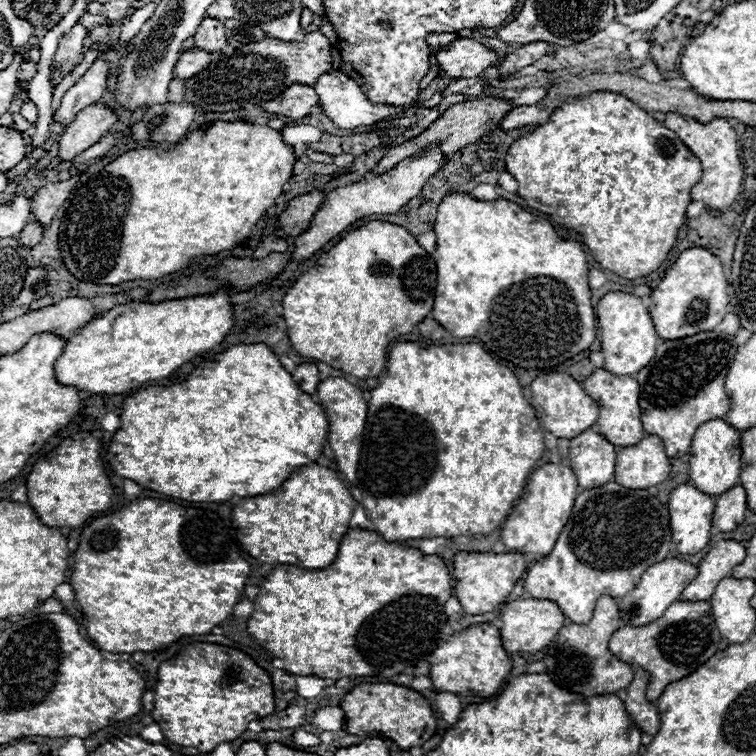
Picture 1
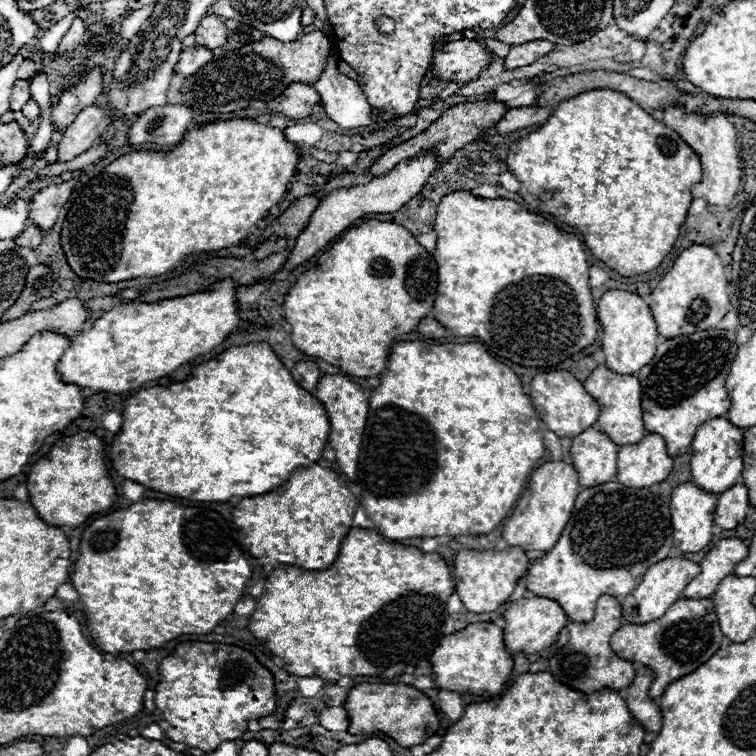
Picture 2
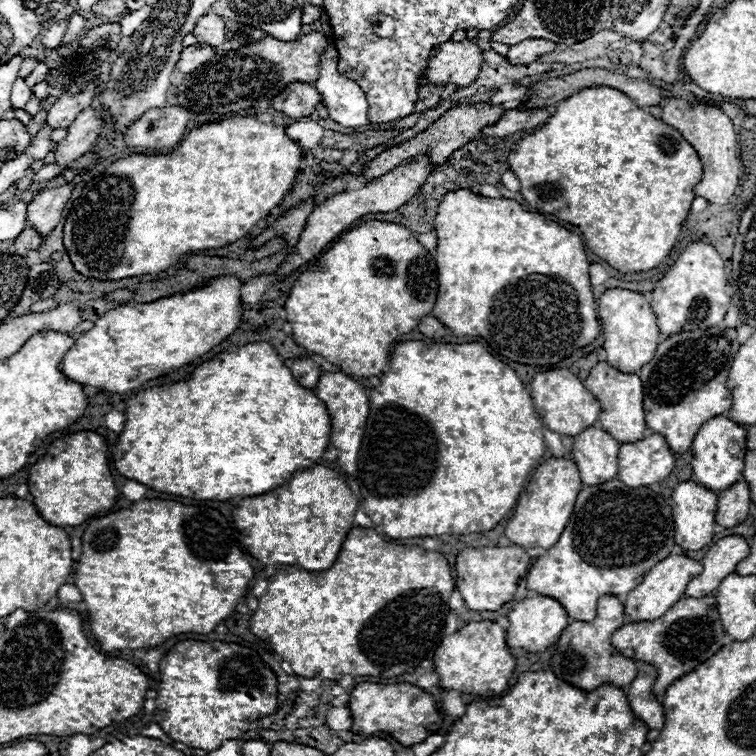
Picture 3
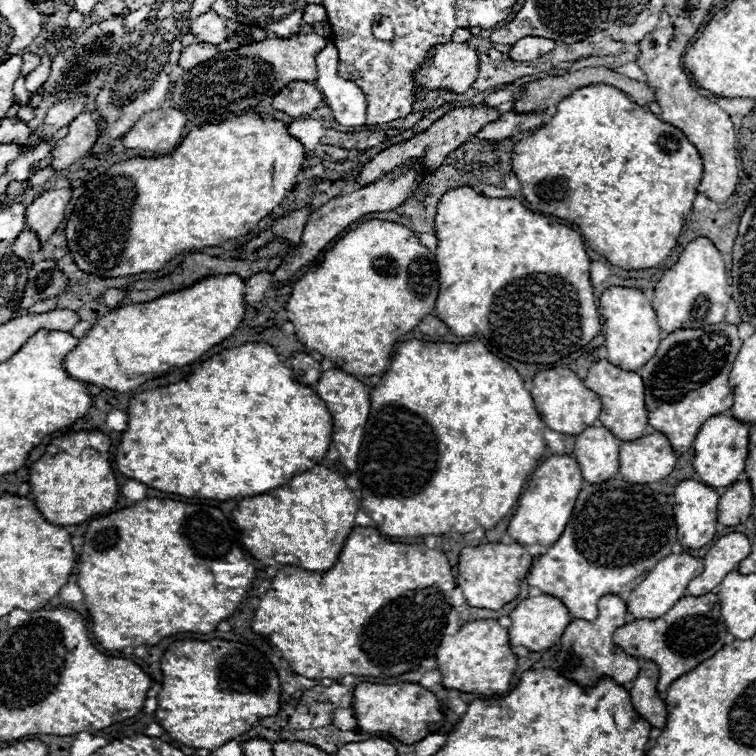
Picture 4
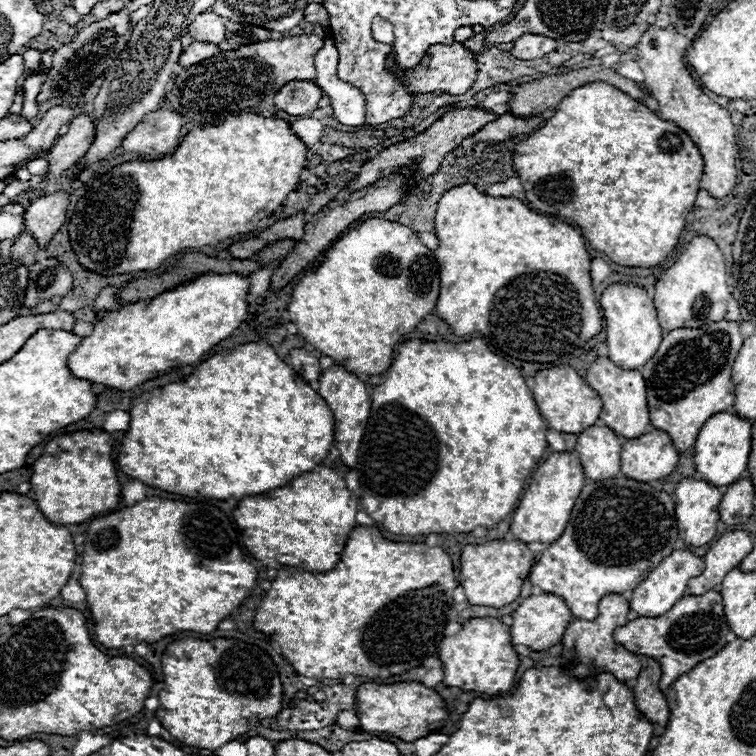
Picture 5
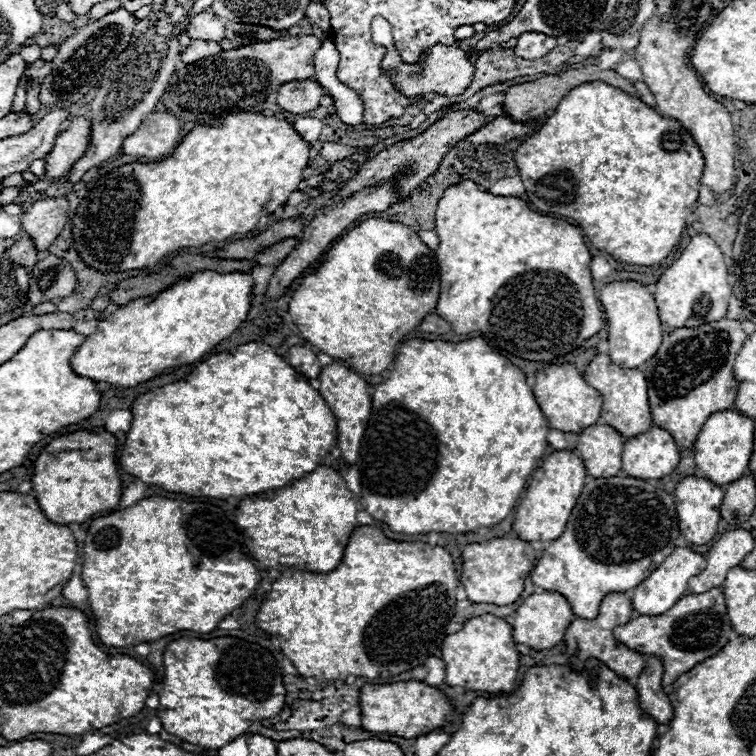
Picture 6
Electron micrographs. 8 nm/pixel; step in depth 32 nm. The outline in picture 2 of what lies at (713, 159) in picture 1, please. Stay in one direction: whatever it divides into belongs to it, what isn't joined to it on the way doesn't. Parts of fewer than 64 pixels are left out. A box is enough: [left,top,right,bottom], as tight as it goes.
[662,108,742,206]

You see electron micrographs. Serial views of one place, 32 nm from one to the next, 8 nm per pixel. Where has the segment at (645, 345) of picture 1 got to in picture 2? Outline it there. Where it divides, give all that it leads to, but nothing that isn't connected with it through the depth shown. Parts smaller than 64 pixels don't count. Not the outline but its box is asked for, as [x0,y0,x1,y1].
[598,290,658,374]

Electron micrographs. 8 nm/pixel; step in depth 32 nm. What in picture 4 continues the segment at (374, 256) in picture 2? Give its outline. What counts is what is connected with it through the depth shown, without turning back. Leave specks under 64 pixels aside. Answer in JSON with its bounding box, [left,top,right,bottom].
[286,220,438,376]

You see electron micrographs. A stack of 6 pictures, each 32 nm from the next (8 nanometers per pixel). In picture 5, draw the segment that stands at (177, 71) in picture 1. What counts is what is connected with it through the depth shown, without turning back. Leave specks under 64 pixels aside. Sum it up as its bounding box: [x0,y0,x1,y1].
[180,42,220,68]

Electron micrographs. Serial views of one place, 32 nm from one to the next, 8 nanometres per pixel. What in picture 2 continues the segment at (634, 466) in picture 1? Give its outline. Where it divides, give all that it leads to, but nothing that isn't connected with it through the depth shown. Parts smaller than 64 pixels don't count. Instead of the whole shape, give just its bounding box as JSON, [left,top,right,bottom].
[616,434,672,488]

